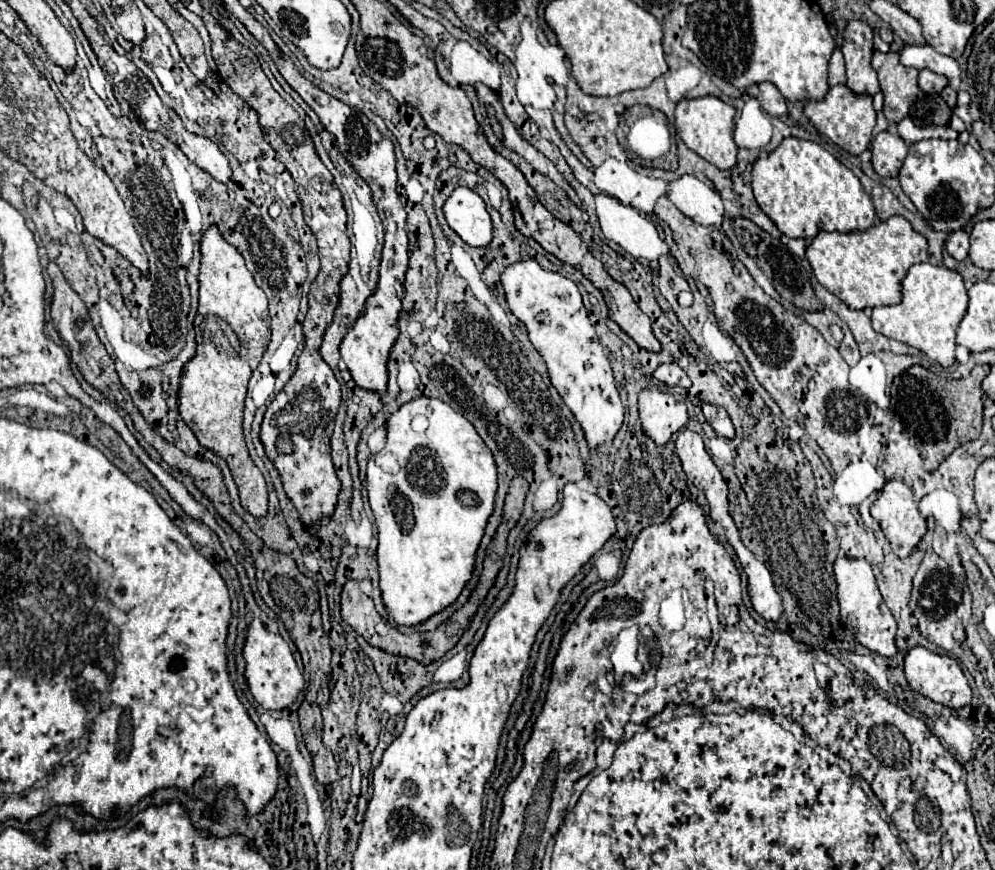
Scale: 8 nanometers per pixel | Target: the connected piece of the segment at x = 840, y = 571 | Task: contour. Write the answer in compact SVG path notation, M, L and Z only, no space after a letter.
M840 557L834 563L834 577L838 583L838 603L840 603L840 617L846 623L848 629L854 631L858 643L868 647L874 653L880 653L882 657L894 657L896 655L896 619L882 601L882 595L878 591L878 585L874 581L872 567L866 563L866 559L848 559Z

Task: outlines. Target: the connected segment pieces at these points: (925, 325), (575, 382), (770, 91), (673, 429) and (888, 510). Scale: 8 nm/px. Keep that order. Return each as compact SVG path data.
M918 263L912 265L902 279L902 301L898 305L872 309L872 327L876 333L920 349L930 359L938 361L942 367L952 367L956 361L956 327L966 313L966 305L966 287L956 271L946 267L934 267L930 263Z
M528 259L510 265L502 273L502 285L510 311L526 325L530 343L546 361L550 381L582 425L588 445L594 449L612 441L622 425L624 405L614 383L610 361L598 343L596 329L588 319L576 283L558 273L544 271L534 259Z
M758 83L758 95L756 95L758 103L774 117L782 117L788 115L788 107L786 107L786 99L780 95L780 91L772 85L772 83Z
M640 391L638 409L642 431L658 445L666 445L670 437L688 423L686 405L662 391Z
M892 479L892 481L888 481L888 483L884 485L884 489L878 493L878 499L874 501L874 505L872 505L870 511L872 511L872 517L880 523L880 527L882 527L882 531L884 531L886 539L890 541L892 551L894 551L900 559L908 557L908 555L916 549L918 541L920 541L920 539L924 537L924 533L926 533L926 519L920 517L920 511L918 511L918 503L916 503L916 499L914 499L914 493L912 493L912 489L910 489L906 483L902 483L900 479Z

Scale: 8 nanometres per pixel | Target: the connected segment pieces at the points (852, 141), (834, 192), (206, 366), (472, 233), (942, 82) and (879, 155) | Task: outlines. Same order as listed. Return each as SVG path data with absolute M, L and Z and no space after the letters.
M834 85L828 89L824 101L808 101L804 105L804 115L820 133L828 135L836 145L846 149L850 155L860 155L870 147L872 129L876 125L872 95L858 95L846 85Z
M784 137L768 157L754 161L752 189L760 209L788 237L812 239L818 229L862 231L874 225L874 205L858 177L814 141Z
M210 227L200 243L202 253L202 265L200 265L200 307L198 317L194 321L198 351L194 359L190 359L184 367L182 381L180 381L180 415L186 421L186 425L194 431L200 445L204 449L214 451L218 457L222 457L240 491L242 507L254 515L262 517L268 511L268 489L266 481L260 473L260 469L254 465L254 461L248 455L248 447L242 433L242 411L244 411L244 399L246 389L252 371L258 367L266 345L270 343L270 315L268 315L268 299L264 291L254 283L254 277L244 265L244 257L234 249L230 243L226 243L216 227Z
M468 187L452 191L444 205L448 225L460 235L460 239L472 247L488 247L492 241L492 219L486 211L486 203L478 193Z
M922 69L918 75L918 87L924 93L940 93L946 87L946 77L938 77L936 73L930 73L930 69Z
M882 131L874 137L872 167L880 177L896 177L906 155L908 155L908 145L898 133Z

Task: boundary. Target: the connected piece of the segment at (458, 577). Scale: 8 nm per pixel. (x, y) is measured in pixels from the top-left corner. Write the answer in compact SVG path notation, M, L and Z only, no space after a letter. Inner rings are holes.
M420 397L402 405L386 423L386 447L368 463L368 499L378 525L382 599L398 625L418 625L452 605L472 579L476 551L494 511L496 461L474 425L444 401Z

